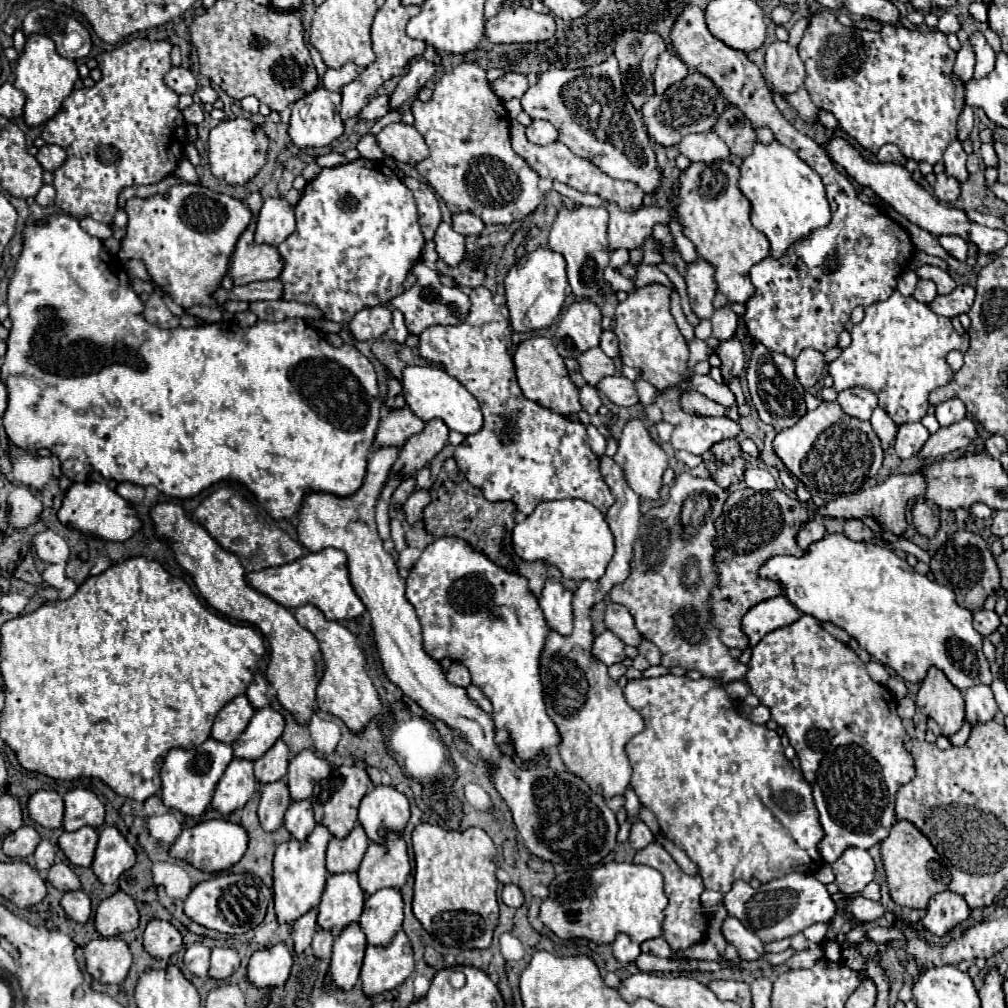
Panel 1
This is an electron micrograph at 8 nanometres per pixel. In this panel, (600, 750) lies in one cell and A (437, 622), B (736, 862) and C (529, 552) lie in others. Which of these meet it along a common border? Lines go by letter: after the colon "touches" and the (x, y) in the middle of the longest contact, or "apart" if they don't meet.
A: touches (543, 691)
B: touches (631, 736)
C: touches (612, 555)

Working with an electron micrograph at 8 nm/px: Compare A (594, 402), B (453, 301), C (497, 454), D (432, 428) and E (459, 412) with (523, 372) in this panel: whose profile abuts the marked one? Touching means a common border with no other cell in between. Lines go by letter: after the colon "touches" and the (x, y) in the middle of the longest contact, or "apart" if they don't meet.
A: touches (580, 401)
B: apart
C: touches (529, 398)
D: apart
E: apart

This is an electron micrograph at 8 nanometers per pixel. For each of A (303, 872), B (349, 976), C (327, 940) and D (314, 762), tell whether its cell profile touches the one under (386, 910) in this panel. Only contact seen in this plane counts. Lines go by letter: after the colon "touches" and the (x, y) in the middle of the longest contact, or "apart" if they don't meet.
A: apart
B: touches (363, 932)
C: apart
D: apart

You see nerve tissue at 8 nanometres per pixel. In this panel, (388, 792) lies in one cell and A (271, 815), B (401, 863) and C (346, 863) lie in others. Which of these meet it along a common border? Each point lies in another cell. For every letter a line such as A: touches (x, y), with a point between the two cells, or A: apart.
A: apart
B: touches (385, 836)
C: touches (364, 831)

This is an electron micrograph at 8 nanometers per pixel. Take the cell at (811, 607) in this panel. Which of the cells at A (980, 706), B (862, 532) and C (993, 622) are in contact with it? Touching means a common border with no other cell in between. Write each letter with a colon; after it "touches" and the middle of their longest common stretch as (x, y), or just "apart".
A: touches (976, 685)
B: touches (855, 540)
C: touches (974, 627)

